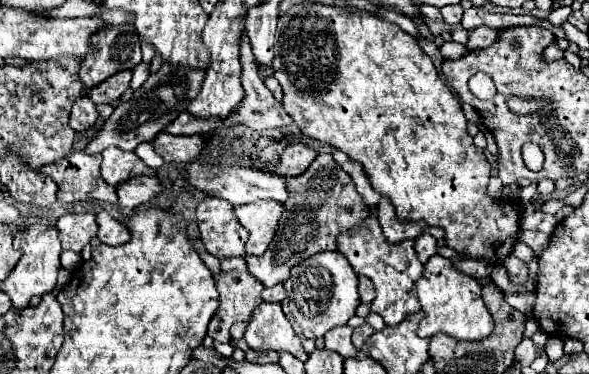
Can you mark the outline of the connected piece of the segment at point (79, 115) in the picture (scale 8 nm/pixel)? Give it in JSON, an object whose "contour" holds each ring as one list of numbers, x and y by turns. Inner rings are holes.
{"contour":[[85,94,81,98,75,100,73,108,71,108,71,116,69,116,69,126,75,130,75,132,83,132,87,130,89,126,93,126,97,120,97,110,95,110,95,104,93,100]]}

